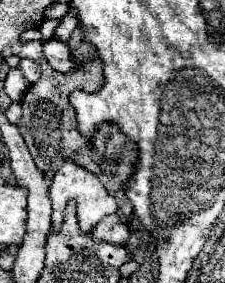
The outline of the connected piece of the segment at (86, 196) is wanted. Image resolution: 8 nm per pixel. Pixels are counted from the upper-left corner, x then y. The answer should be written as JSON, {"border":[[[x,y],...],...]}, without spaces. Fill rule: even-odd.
{"border":[[[66,162],[52,178],[52,186],[50,186],[50,202],[52,202],[52,228],[54,232],[60,230],[62,222],[64,222],[64,212],[70,200],[76,200],[76,214],[78,214],[78,224],[80,224],[80,232],[88,234],[94,230],[94,226],[110,214],[116,214],[118,206],[114,202],[114,198],[106,192],[106,188],[102,186],[102,182],[90,174],[88,170],[76,166],[74,162]]]}

